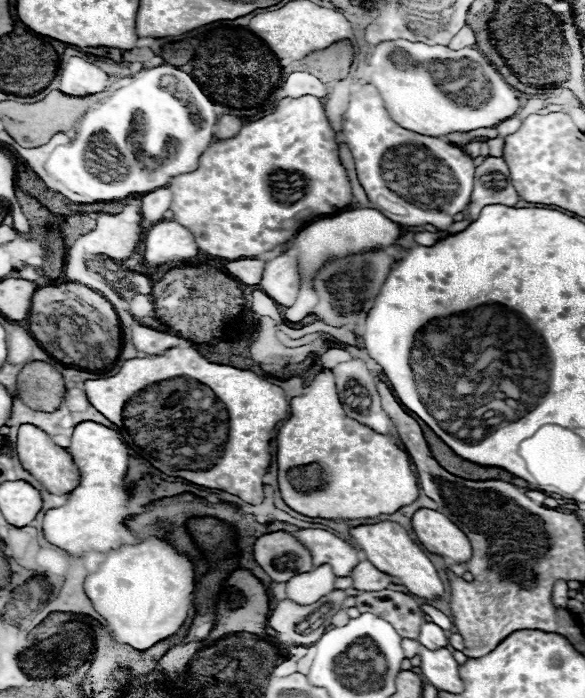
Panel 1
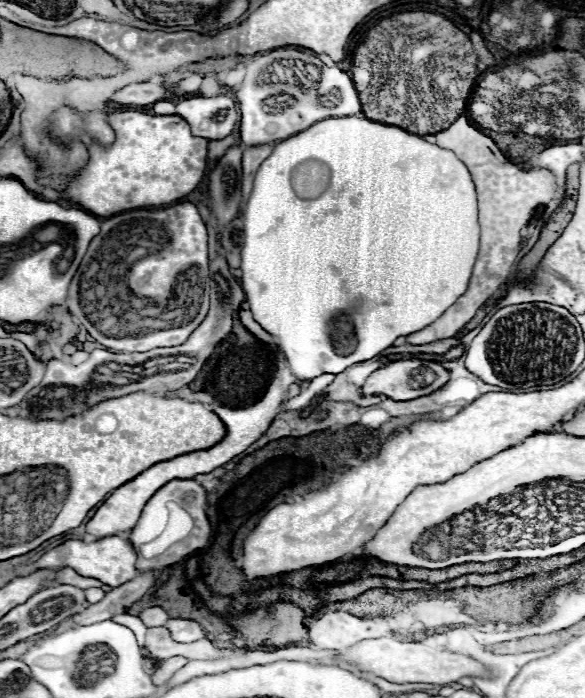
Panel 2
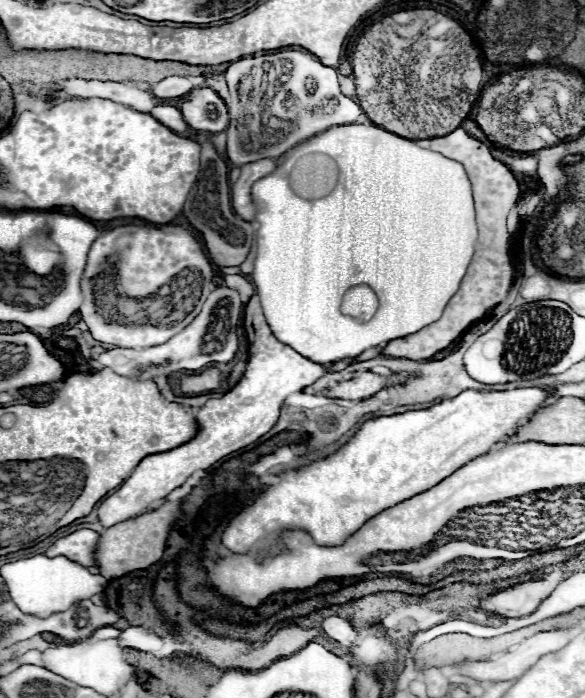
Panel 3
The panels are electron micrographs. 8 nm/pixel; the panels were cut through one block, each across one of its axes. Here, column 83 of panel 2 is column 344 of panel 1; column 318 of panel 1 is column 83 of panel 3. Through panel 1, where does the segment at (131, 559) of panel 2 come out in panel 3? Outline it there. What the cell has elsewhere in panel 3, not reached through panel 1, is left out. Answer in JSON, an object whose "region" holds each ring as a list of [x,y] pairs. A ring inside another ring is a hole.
{"region":[[[76,530],[60,540],[56,540],[48,550],[46,556],[66,556],[70,560],[78,560],[80,564],[94,566],[94,552],[98,546],[100,534],[94,530]]]}

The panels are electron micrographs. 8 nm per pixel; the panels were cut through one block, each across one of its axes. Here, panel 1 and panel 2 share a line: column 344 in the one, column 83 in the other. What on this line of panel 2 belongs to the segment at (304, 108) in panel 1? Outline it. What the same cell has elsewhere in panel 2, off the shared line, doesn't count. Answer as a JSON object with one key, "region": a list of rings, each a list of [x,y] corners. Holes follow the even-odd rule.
{"region":[[[112,112],[108,116],[116,140],[108,148],[90,146],[90,162],[76,176],[66,200],[80,204],[96,216],[114,216],[124,210],[162,206],[190,194],[206,172],[208,140],[192,136],[190,124],[180,116],[148,116],[142,112]]]}

